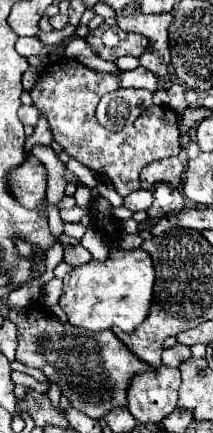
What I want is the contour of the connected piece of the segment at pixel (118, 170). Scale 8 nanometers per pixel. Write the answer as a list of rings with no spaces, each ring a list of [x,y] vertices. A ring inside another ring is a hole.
[[[72,59],[58,61],[52,69],[44,71],[34,87],[30,89],[30,97],[34,101],[34,107],[46,115],[50,133],[54,141],[58,141],[64,151],[90,167],[92,171],[100,173],[102,177],[108,177],[116,191],[126,197],[132,191],[140,189],[138,175],[142,167],[146,167],[152,161],[166,159],[172,155],[178,155],[178,113],[168,107],[150,107],[140,119],[130,123],[124,131],[108,131],[96,121],[96,107],[104,93],[118,89],[120,83],[116,83],[116,75],[104,75],[98,71],[92,71]]]

